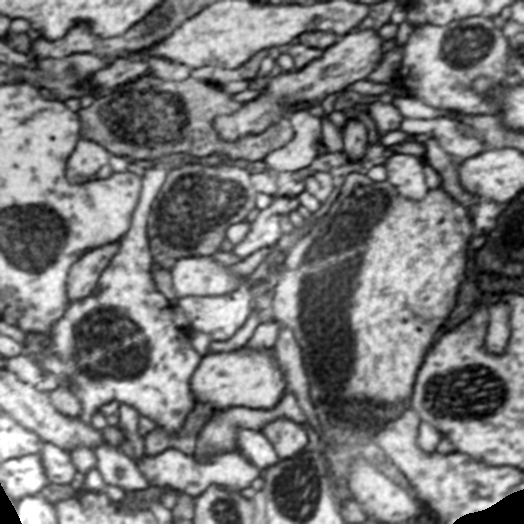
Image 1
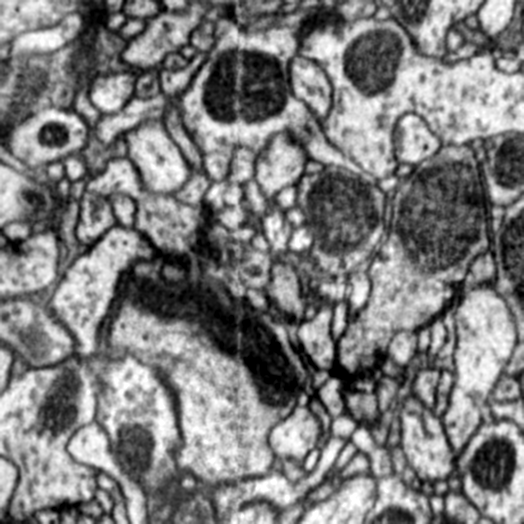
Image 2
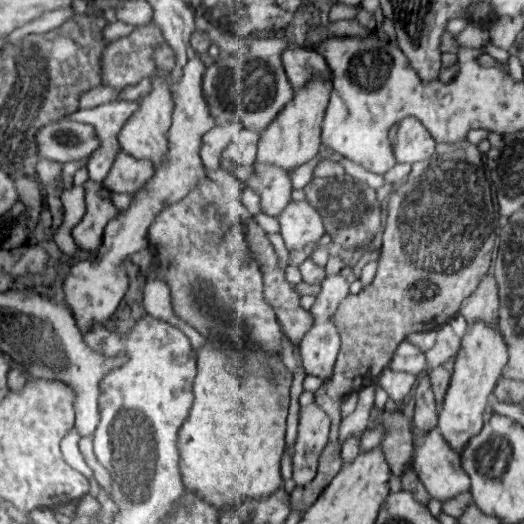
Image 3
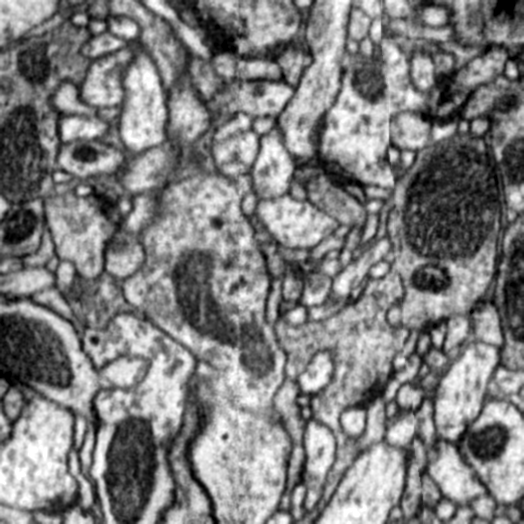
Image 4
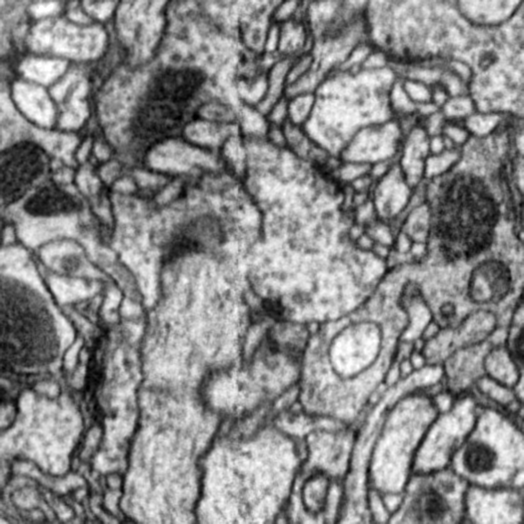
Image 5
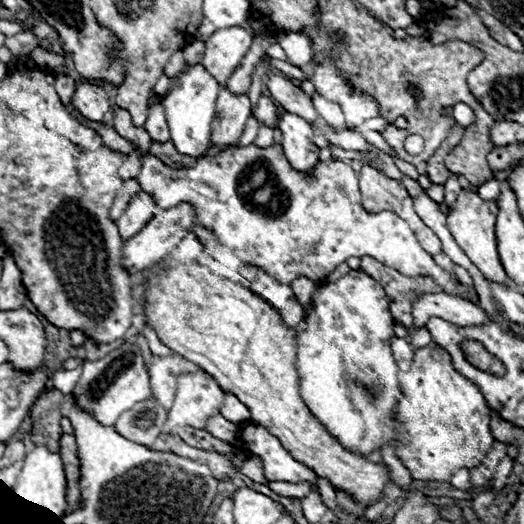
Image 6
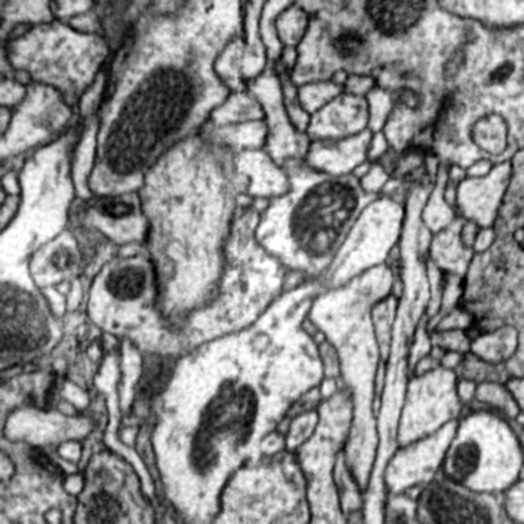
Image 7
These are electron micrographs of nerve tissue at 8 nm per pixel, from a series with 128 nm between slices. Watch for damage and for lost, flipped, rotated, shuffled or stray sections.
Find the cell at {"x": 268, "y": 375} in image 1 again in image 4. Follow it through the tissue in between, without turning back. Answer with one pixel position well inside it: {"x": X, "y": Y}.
{"x": 145, "y": 116}

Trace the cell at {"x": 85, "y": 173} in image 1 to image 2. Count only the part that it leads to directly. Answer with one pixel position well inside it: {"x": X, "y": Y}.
{"x": 415, "y": 144}

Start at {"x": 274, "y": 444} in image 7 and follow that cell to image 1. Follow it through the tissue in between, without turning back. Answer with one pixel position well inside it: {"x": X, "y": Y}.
{"x": 321, "y": 184}

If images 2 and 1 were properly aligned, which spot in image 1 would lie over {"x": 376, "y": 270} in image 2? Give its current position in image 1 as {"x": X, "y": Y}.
{"x": 226, "y": 154}

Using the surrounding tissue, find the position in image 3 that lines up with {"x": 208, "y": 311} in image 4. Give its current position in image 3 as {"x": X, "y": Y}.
{"x": 207, "y": 299}

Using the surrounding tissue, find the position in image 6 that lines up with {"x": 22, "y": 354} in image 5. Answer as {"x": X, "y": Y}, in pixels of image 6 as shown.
{"x": 191, "y": 509}

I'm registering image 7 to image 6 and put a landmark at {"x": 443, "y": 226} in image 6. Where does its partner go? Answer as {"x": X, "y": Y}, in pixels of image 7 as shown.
{"x": 399, "y": 385}

